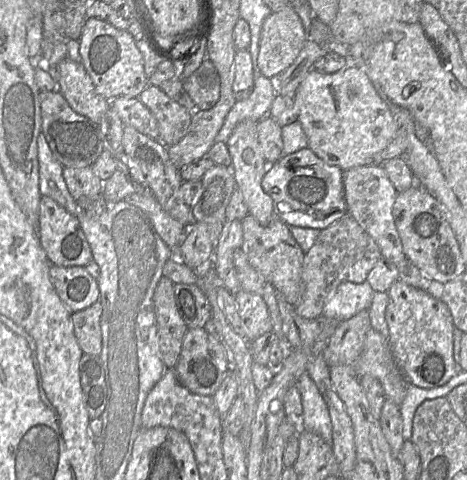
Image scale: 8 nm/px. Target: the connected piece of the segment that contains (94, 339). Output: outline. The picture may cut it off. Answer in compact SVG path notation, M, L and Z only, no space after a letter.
M99 300L71 314L74 335L83 353L100 356L102 350L101 314L102 304Z

